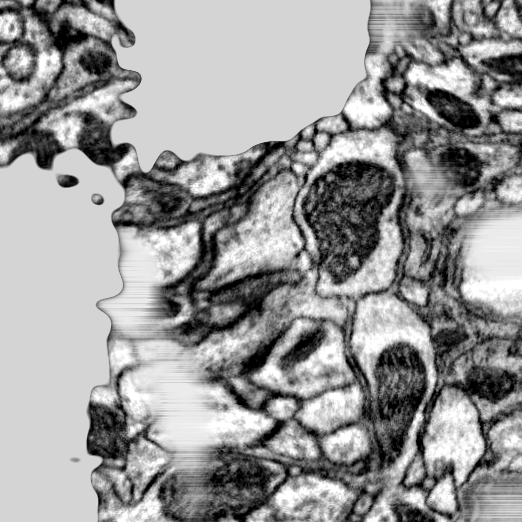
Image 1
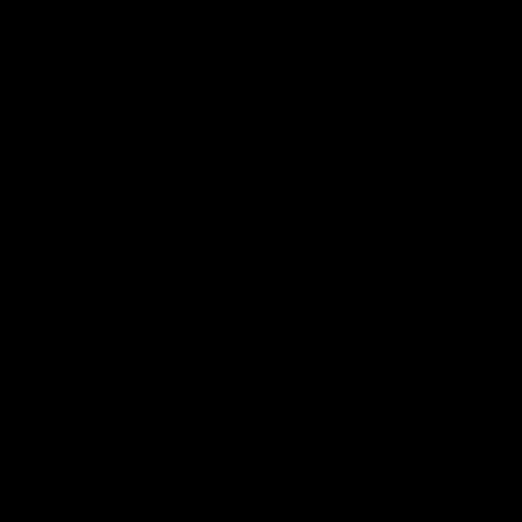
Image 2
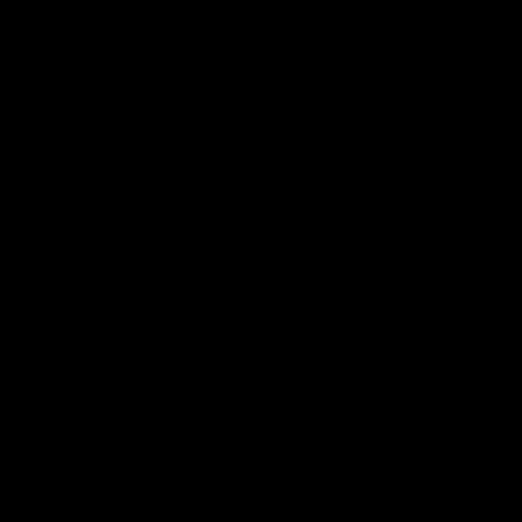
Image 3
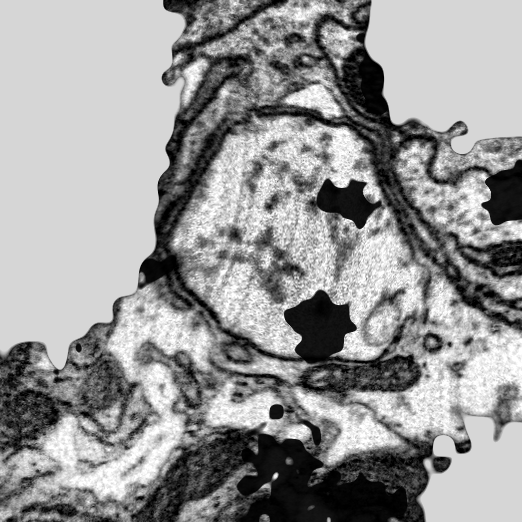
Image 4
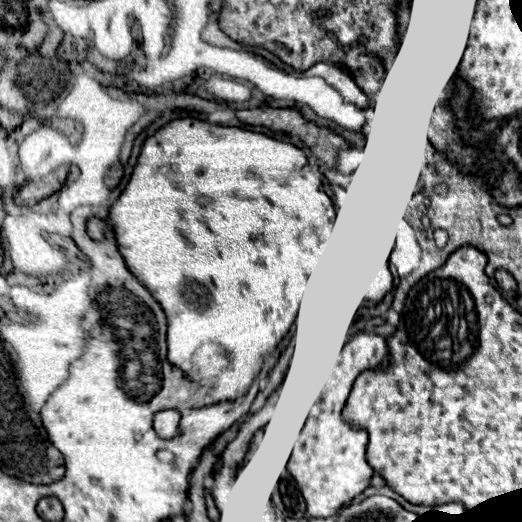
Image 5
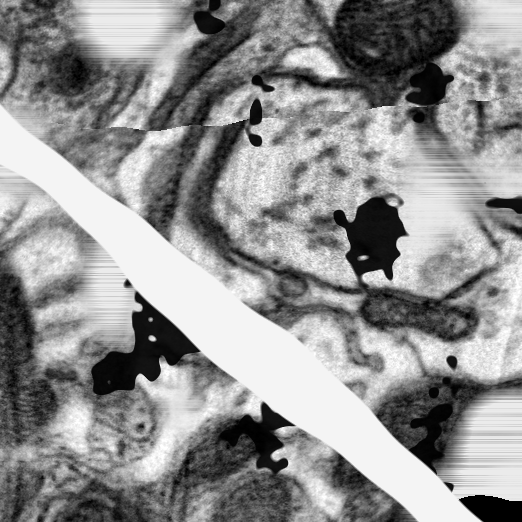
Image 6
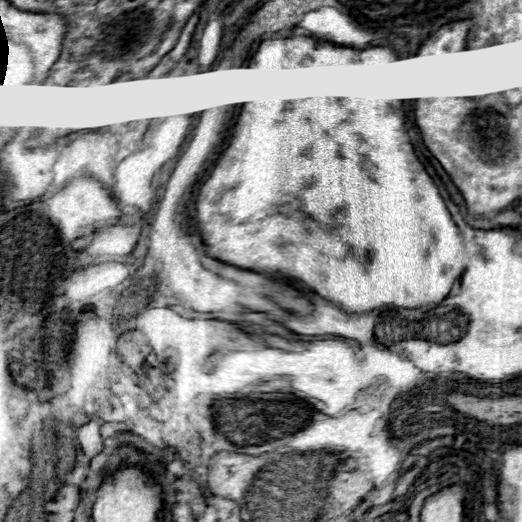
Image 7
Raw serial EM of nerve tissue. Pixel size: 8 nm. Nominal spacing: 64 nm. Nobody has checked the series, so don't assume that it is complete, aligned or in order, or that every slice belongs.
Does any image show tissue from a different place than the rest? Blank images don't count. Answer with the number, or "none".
1

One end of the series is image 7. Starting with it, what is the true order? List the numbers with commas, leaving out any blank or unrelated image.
7, 6, 4, 5

